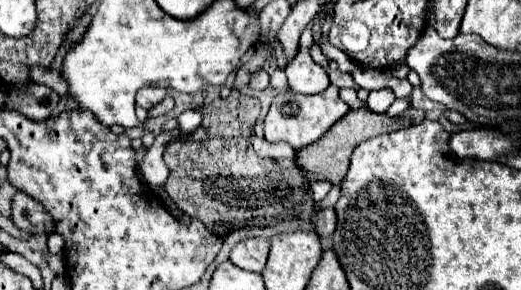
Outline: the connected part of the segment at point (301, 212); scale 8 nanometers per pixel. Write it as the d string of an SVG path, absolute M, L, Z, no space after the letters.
M233 89L227 99L219 97L209 105L203 105L197 109L203 115L201 125L193 133L169 141L163 153L163 159L171 171L165 183L165 191L181 211L185 211L189 217L203 221L209 229L217 231L219 237L225 237L225 231L227 231L227 227L221 227L221 223L231 227L269 227L289 219L311 221L313 197L303 183L303 175L297 163L293 159L261 157L251 147L253 127L261 109L259 99L243 95L241 91Z

